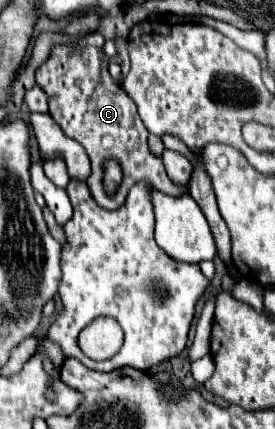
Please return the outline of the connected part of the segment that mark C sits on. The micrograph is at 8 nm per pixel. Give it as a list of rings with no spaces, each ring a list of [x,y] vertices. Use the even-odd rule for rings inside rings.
[[[98,32],[70,44],[54,46],[48,60],[36,70],[36,82],[44,88],[50,102],[50,116],[64,130],[64,134],[80,142],[90,156],[92,174],[86,182],[94,200],[106,210],[116,210],[122,206],[126,190],[130,190],[140,180],[150,180],[150,184],[164,194],[182,196],[186,190],[172,186],[162,158],[148,148],[148,130],[140,122],[136,104],[108,74],[108,56],[104,54],[102,46],[104,38]],[[110,158],[114,158],[122,168],[122,182],[114,194],[104,190],[104,164]]]

